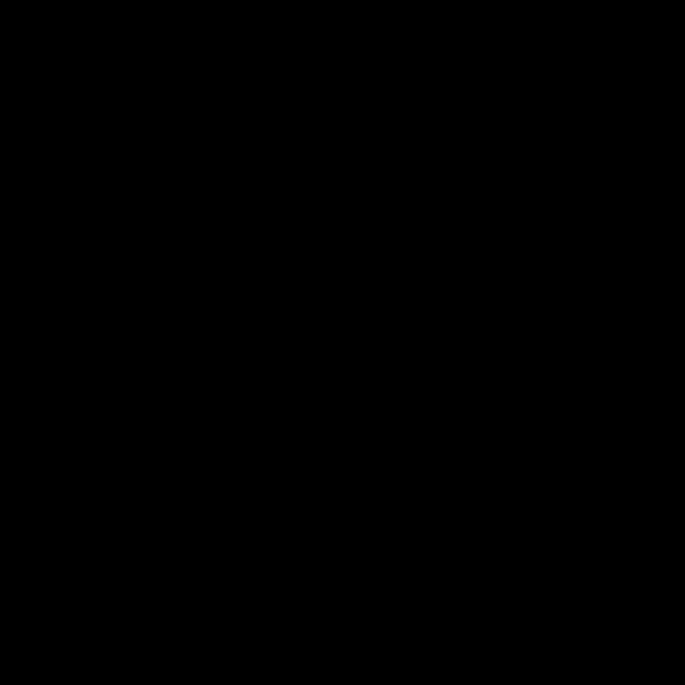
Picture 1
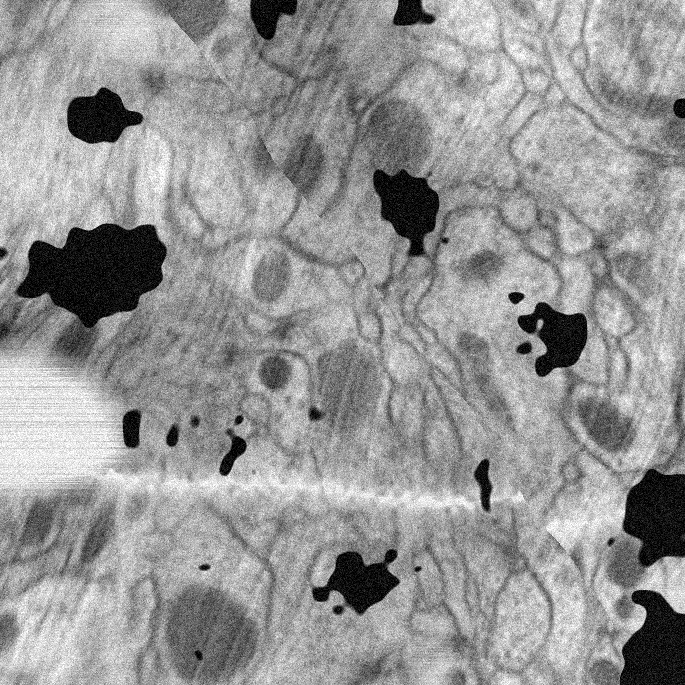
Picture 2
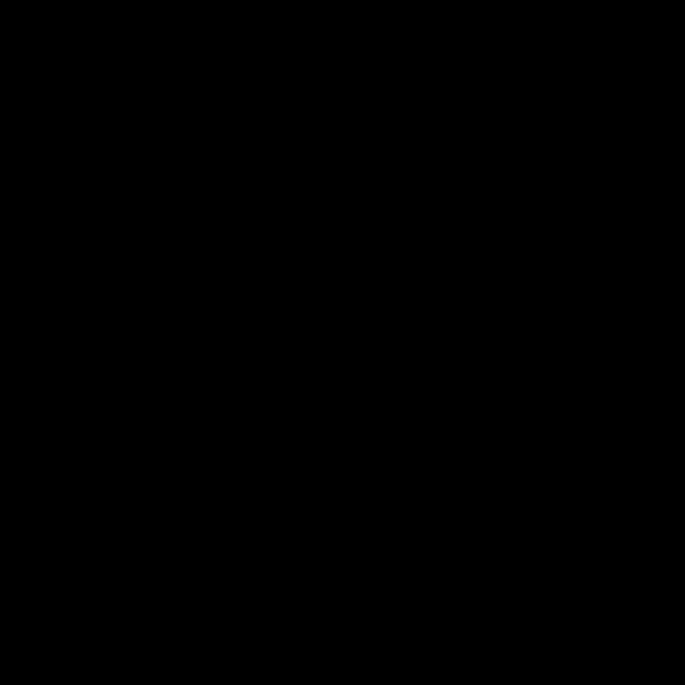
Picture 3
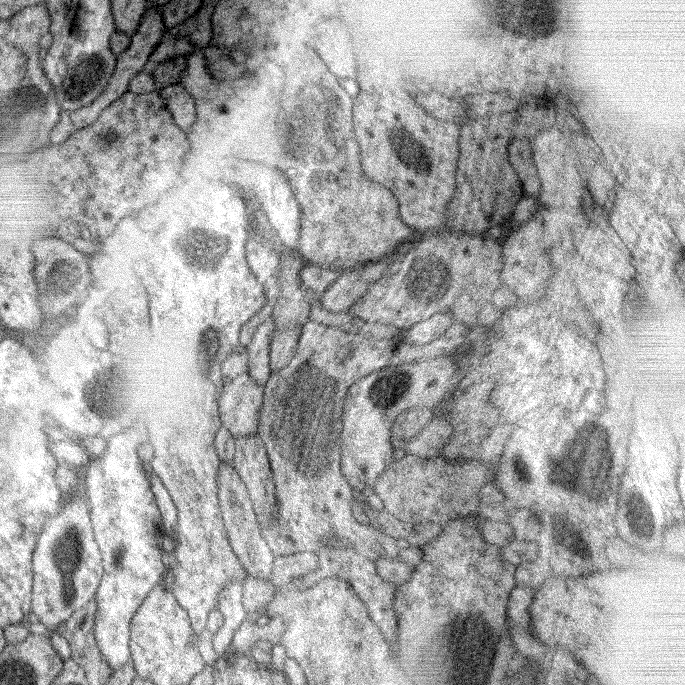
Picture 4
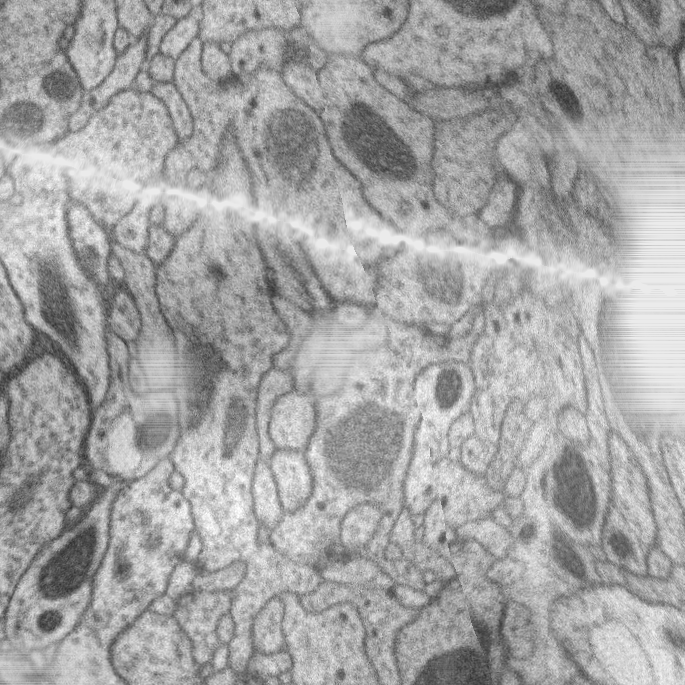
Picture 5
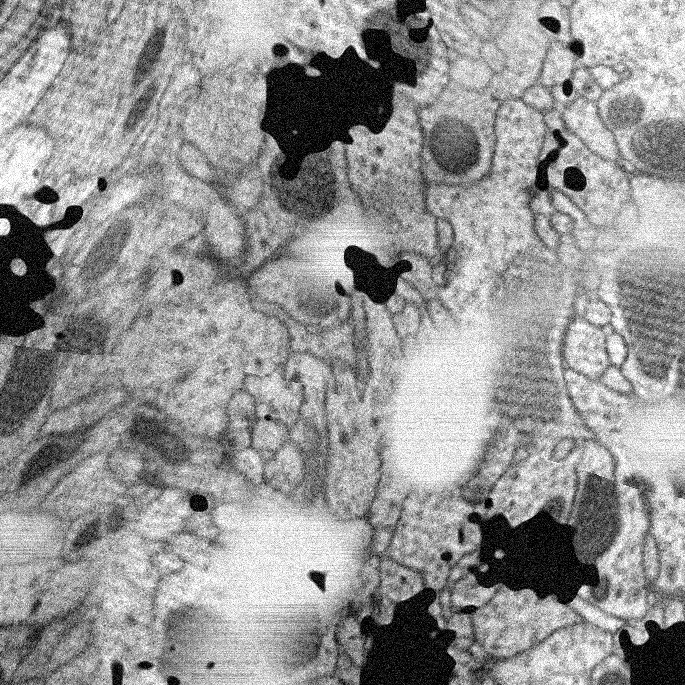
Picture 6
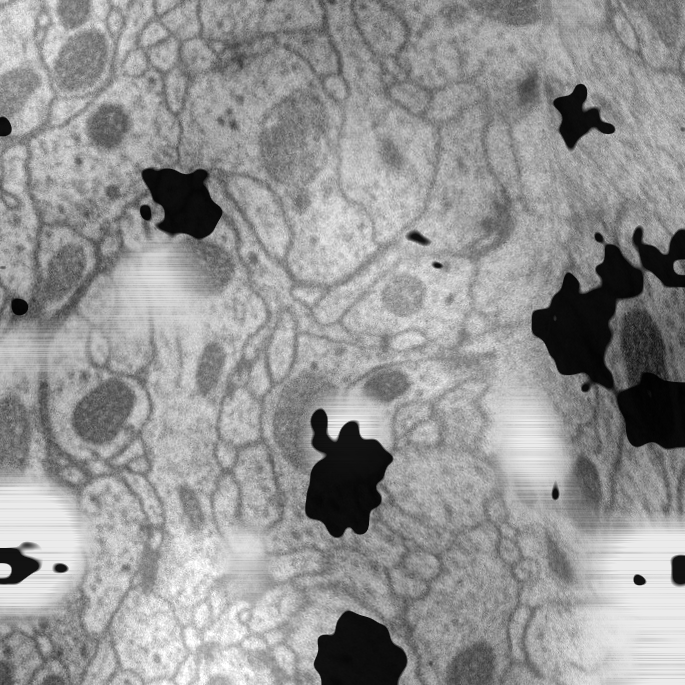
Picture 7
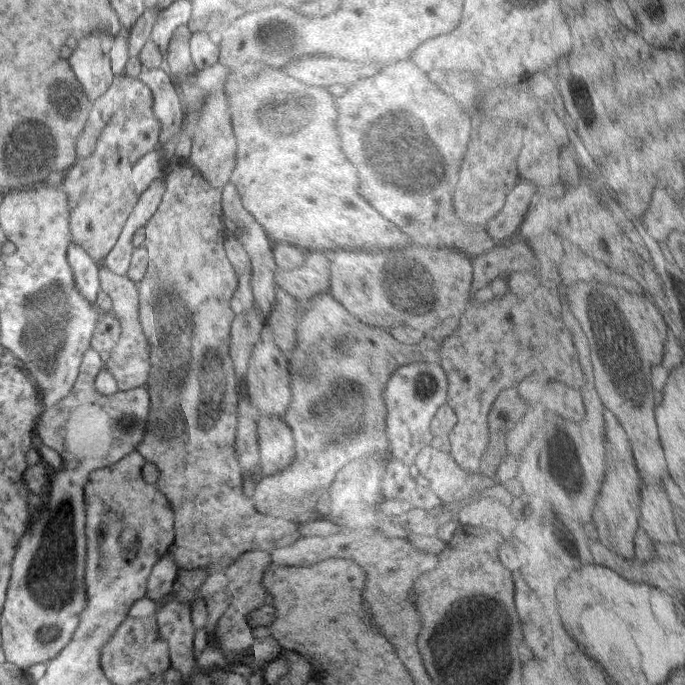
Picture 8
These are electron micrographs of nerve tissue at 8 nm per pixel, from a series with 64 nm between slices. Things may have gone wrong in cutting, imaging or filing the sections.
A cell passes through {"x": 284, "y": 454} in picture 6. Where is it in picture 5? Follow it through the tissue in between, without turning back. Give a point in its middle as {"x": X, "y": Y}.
{"x": 402, "y": 533}

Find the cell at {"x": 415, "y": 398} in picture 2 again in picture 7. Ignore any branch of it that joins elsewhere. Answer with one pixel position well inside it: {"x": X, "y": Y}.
{"x": 261, "y": 501}

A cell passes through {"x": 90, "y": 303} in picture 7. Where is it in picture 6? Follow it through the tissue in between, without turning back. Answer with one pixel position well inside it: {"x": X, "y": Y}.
{"x": 587, "y": 305}

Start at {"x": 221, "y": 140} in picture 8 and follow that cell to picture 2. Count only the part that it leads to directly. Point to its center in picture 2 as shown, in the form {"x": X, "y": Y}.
{"x": 366, "y": 291}

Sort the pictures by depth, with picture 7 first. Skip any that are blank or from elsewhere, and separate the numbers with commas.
7, 4, 2, 5, 8, 6

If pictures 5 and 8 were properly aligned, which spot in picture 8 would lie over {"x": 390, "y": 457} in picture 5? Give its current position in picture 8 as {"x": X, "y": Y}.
{"x": 364, "y": 420}

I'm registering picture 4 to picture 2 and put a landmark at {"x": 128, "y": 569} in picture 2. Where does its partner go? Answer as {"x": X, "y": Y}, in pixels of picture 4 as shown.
{"x": 540, "y": 574}

